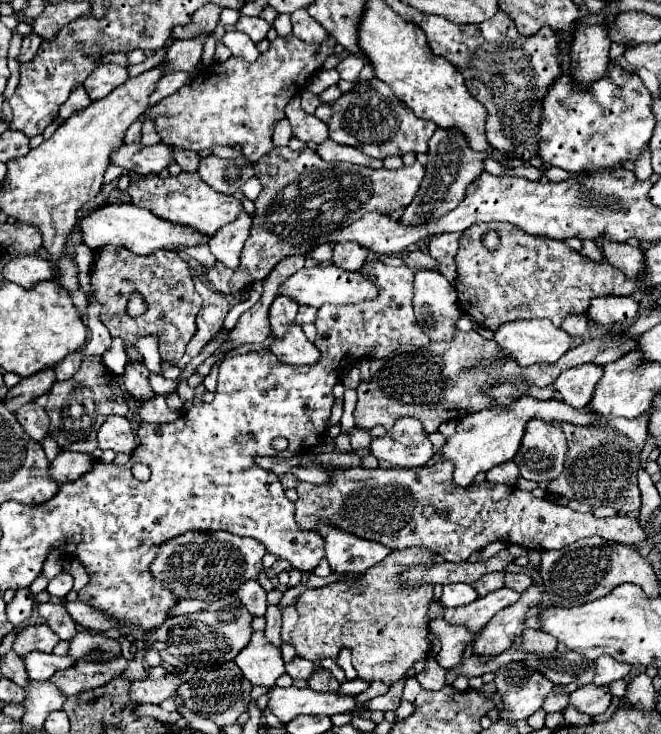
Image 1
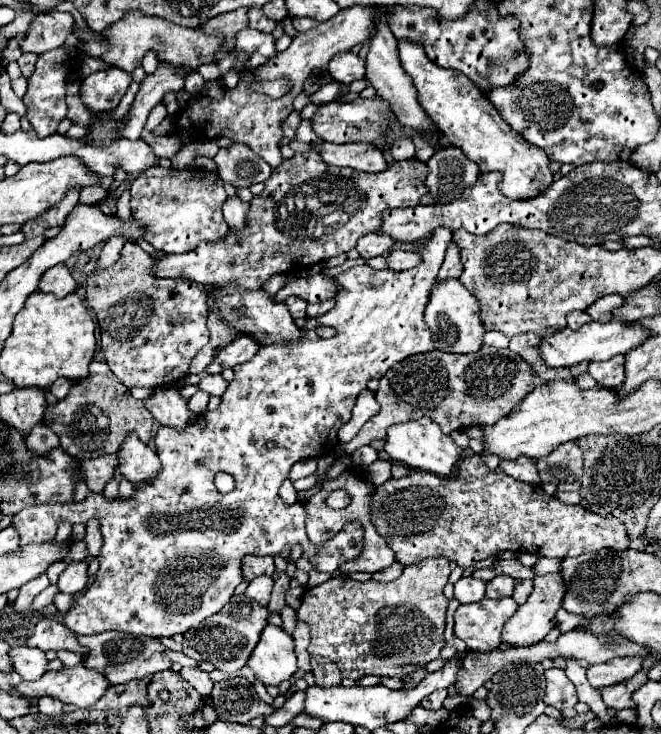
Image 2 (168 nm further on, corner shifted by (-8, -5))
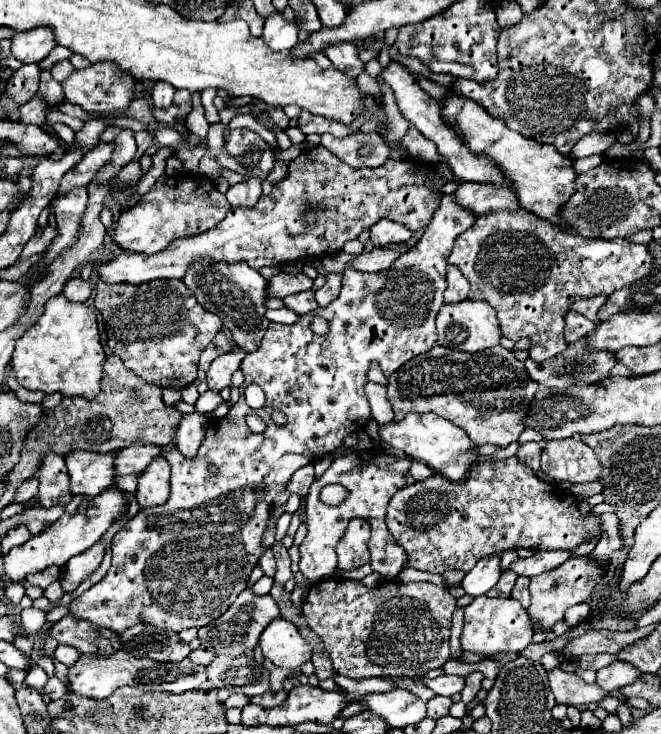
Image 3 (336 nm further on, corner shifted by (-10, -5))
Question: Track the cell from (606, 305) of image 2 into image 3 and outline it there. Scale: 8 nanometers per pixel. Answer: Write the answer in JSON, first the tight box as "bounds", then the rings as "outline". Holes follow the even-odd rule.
{"bounds":[570,295,606,323],"outline":[[[598,295],[598,297],[590,297],[590,299],[580,299],[580,301],[574,301],[570,305],[570,309],[578,311],[584,317],[592,319],[594,323],[598,323],[598,309],[604,305],[604,301],[606,301],[606,295]]]}

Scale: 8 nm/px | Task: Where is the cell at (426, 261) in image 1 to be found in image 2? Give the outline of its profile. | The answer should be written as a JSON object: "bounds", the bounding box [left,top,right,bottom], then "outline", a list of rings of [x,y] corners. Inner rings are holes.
{"bounds":[388,251,420,271],"outline":[[[390,251],[388,255],[388,265],[394,271],[406,271],[412,269],[420,263],[420,253],[418,251]]]}

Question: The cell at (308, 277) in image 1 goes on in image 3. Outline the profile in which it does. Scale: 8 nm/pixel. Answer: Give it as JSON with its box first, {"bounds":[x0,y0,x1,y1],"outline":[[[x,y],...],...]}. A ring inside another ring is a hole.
{"bounds":[266,271,312,297],"outline":[[[282,271],[266,281],[266,291],[270,291],[270,297],[286,297],[308,289],[312,289],[312,279],[308,279],[304,273],[292,275]]]}

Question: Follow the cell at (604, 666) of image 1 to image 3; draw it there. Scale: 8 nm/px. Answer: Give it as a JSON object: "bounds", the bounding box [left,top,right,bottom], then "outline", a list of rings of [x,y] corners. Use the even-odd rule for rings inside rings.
{"bounds":[596,661,640,691],"outline":[[[614,661],[596,673],[596,683],[604,691],[616,691],[616,689],[622,689],[622,687],[634,683],[634,679],[638,675],[640,675],[640,671],[634,665],[630,665],[626,661]]]}

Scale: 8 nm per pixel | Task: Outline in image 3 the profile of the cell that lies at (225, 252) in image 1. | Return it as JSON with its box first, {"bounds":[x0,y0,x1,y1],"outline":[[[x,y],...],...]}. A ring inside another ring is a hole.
{"bounds":[226,179,262,207],"outline":[[[246,179],[236,185],[230,185],[226,199],[230,201],[232,207],[252,207],[262,195],[262,181],[260,179]]]}

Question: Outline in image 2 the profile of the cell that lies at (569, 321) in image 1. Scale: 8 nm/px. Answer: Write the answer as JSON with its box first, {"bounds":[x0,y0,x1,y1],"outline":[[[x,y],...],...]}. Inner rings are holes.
{"bounds":[566,311,592,329],"outline":[[[572,311],[566,319],[568,319],[568,327],[570,327],[570,329],[582,327],[584,323],[590,323],[590,321],[592,321],[592,319],[588,317],[588,313],[586,313],[586,311]]]}

